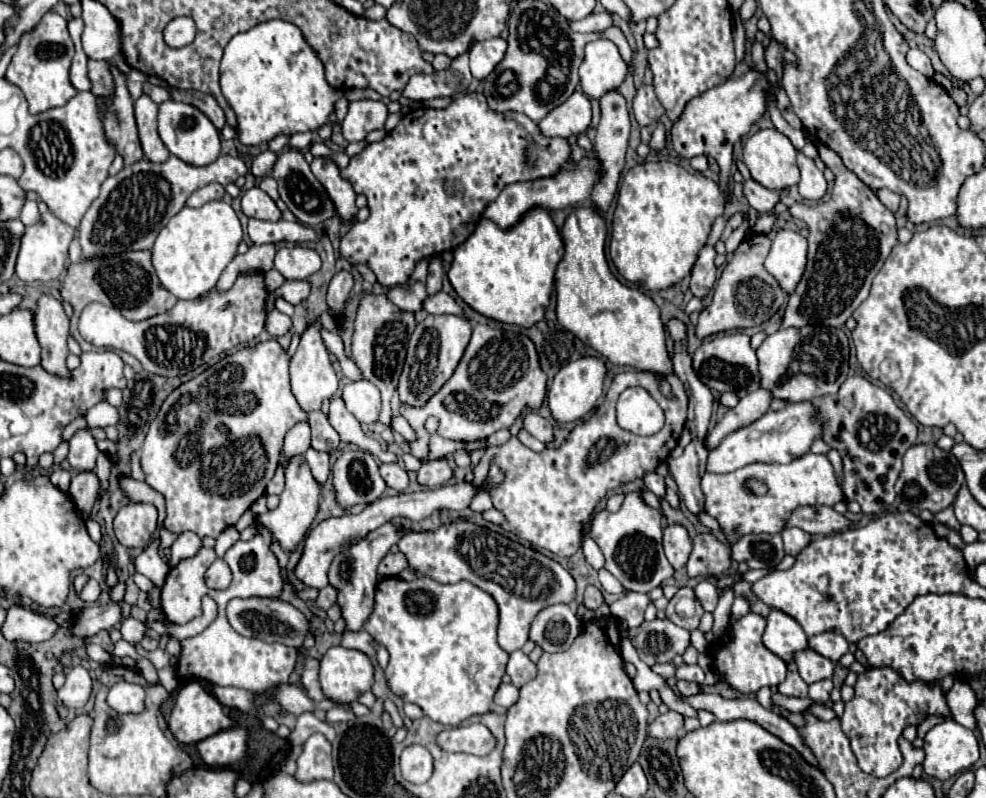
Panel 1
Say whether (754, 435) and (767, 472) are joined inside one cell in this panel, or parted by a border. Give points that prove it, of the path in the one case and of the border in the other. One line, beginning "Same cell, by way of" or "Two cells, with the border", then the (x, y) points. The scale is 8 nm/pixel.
Two cells, with the border (706, 472), (726, 474), (757, 462), (786, 464), (790, 463), (792, 459), (796, 459), (796, 457), (810, 451)

